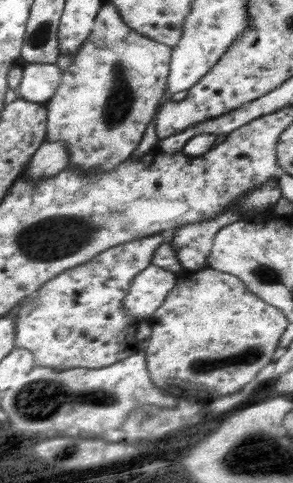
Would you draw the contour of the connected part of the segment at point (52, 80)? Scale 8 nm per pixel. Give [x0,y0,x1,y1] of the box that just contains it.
[19,63,63,104]

